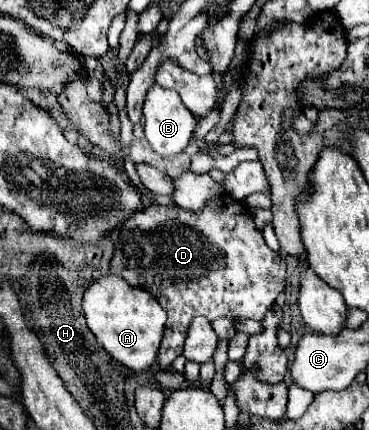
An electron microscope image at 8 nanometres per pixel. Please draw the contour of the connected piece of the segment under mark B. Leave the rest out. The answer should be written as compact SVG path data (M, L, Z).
M154 85L144 101L144 135L152 149L162 157L174 157L182 153L192 139L192 131L196 127L196 117L182 105L182 99L176 91L164 89L160 85Z

